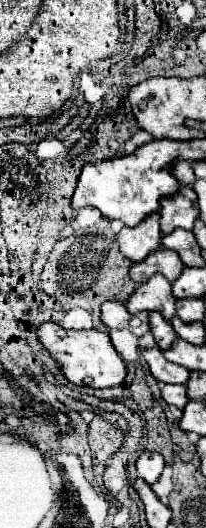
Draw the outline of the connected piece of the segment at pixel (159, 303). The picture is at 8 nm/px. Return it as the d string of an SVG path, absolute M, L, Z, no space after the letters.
M152 276L144 282L126 302L130 314L138 314L142 310L158 310L166 320L176 316L176 298L172 294L172 284L164 276Z

